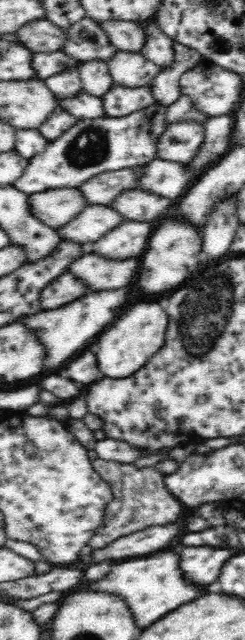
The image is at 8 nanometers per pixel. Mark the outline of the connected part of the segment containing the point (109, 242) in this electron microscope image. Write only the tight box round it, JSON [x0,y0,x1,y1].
[88,220,152,259]

